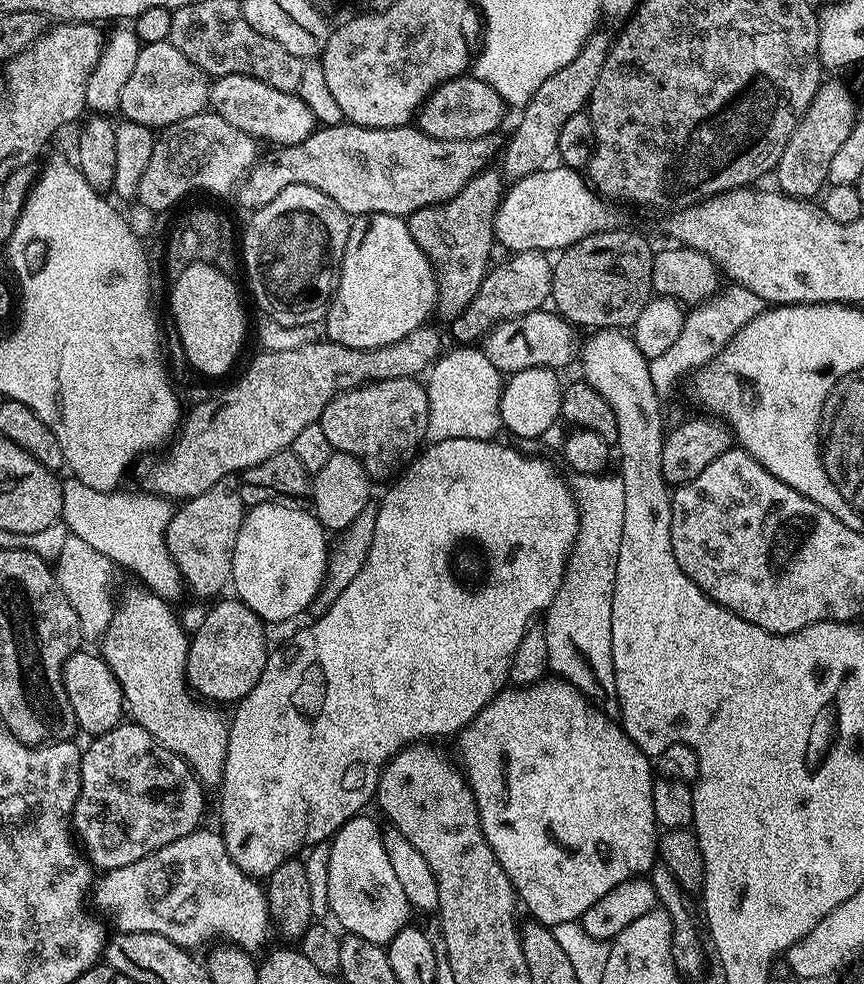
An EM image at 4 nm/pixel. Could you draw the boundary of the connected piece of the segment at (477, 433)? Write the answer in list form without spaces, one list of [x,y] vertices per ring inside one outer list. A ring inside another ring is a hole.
[[[476,346],[443,353],[432,365],[426,380],[428,389],[428,420],[425,439],[431,443],[450,438],[474,438],[491,440],[503,429],[500,398],[504,378],[490,362],[483,349]]]

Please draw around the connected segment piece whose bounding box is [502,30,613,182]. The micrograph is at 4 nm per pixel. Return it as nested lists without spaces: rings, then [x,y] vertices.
[[[596,30],[585,40],[582,50],[578,50],[578,58],[574,62],[566,62],[562,70],[550,74],[538,90],[534,90],[534,98],[525,104],[519,113],[520,121],[508,140],[508,145],[503,145],[504,168],[502,172],[509,181],[521,180],[523,176],[529,176],[541,171],[557,155],[559,131],[571,115],[578,115],[585,111],[587,102],[592,97],[594,82],[598,82],[598,74],[602,74],[602,66],[608,57],[608,51],[612,49],[613,37],[607,36],[601,30]]]

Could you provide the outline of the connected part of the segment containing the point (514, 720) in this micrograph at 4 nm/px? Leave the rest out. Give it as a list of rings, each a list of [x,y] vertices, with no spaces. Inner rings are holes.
[[[545,678],[539,684],[531,684],[527,688],[509,687],[501,691],[499,696],[495,696],[468,723],[468,727],[459,733],[458,739],[460,748],[464,751],[462,768],[476,799],[482,834],[486,834],[486,842],[490,842],[502,870],[506,870],[512,887],[516,889],[519,903],[523,907],[525,904],[532,911],[533,921],[545,926],[555,926],[571,920],[579,921],[581,914],[590,910],[590,906],[594,906],[598,898],[610,894],[610,890],[614,890],[614,886],[618,886],[621,881],[640,878],[651,871],[658,860],[658,825],[654,818],[652,793],[653,761],[644,755],[643,750],[625,734],[623,727],[613,717],[600,711],[587,696],[580,695],[580,691],[573,684],[559,678]]]

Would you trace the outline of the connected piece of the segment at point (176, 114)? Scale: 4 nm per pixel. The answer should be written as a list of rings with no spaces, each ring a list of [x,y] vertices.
[[[171,42],[146,44],[141,47],[130,78],[126,78],[126,86],[122,86],[118,112],[123,119],[142,122],[142,126],[153,130],[163,130],[174,122],[182,122],[182,118],[205,111],[209,107],[209,87],[210,80],[205,72],[194,66],[194,62]]]

